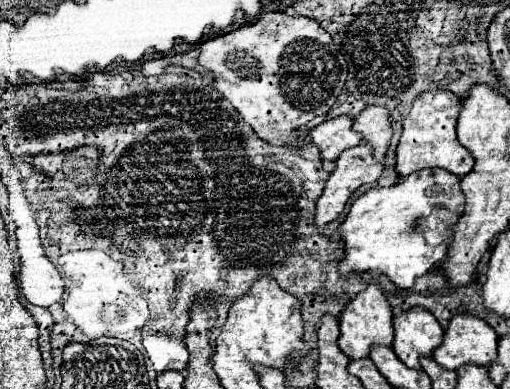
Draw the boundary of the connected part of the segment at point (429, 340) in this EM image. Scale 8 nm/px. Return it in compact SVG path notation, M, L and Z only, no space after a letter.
M414 308L394 318L394 344L396 356L414 370L422 370L420 358L432 358L434 350L442 344L444 330L438 320L424 308Z

